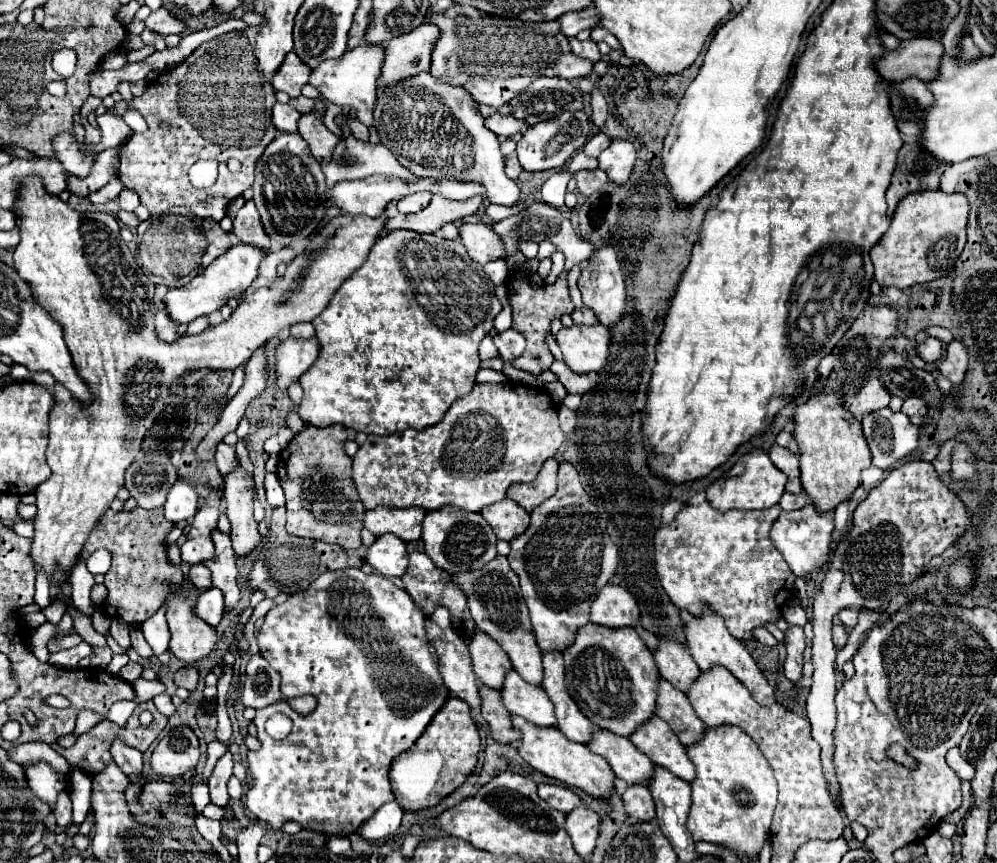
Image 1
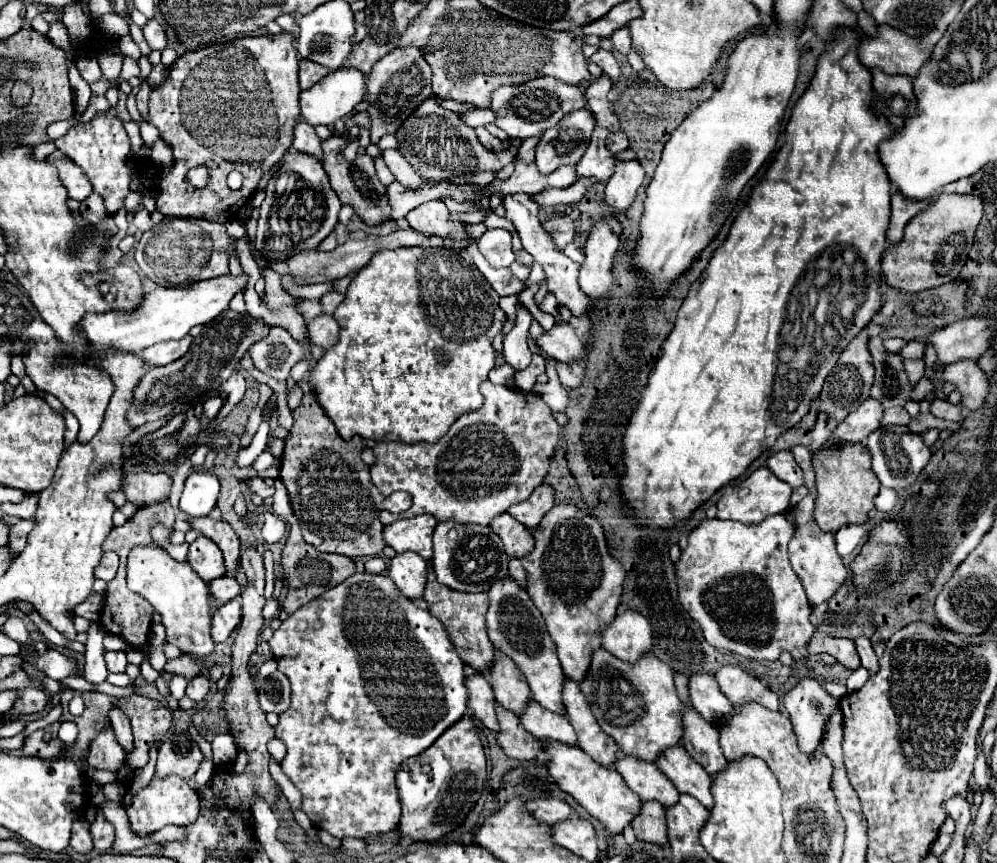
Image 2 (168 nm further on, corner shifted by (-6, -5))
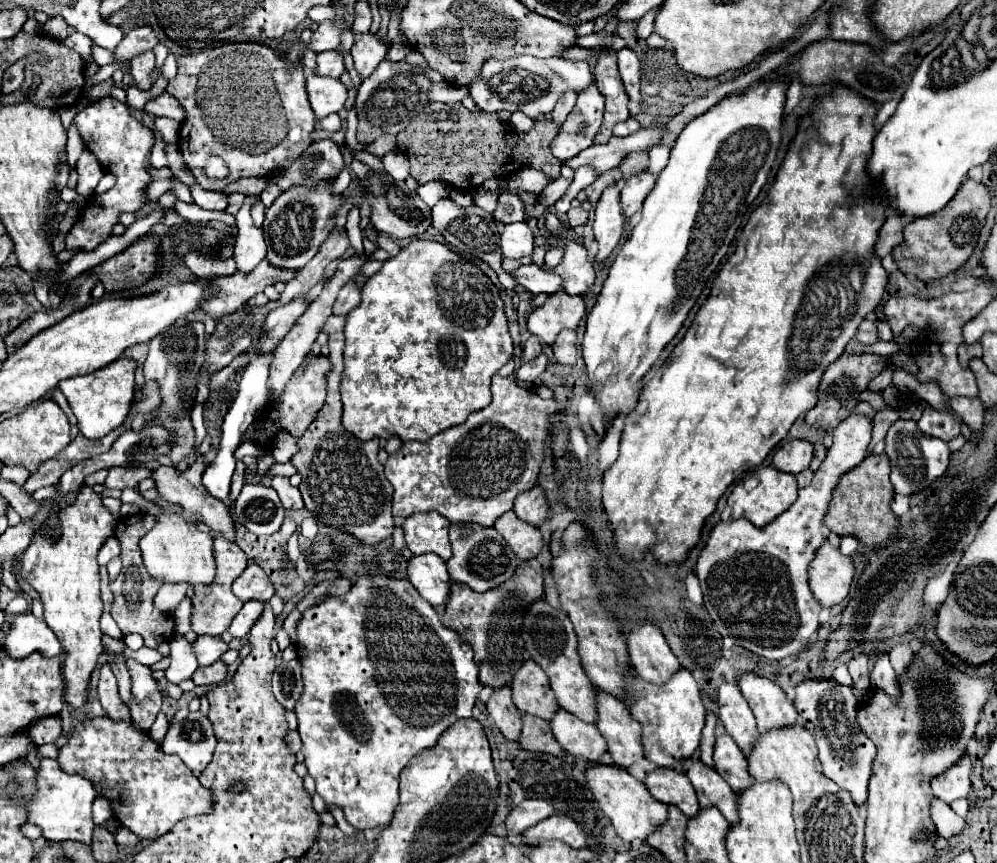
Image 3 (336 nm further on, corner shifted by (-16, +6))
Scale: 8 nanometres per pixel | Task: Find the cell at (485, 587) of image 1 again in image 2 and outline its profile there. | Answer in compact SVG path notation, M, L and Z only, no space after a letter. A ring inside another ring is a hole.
M510 576L504 580L498 580L488 590L488 612L486 612L486 626L488 626L488 638L506 656L510 656L520 672L526 676L526 682L532 690L532 700L536 700L540 706L554 710L558 714L562 712L562 668L556 658L556 646L548 636L546 624L542 620L542 614L532 604L528 592L514 582Z

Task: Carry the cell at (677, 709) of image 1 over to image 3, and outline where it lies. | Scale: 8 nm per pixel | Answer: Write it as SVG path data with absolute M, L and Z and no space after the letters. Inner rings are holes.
M720 735L716 739L714 761L716 761L716 771L724 777L724 781L732 787L736 795L740 795L754 783L754 779L748 773L746 757L740 753L740 747L734 745L734 741L728 735Z

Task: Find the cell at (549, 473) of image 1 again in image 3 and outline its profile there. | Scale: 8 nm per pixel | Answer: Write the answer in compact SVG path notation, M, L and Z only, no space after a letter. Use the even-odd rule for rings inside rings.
M536 485L534 489L520 493L514 501L514 513L528 525L540 527L546 521L546 513L548 513L544 489L540 485Z

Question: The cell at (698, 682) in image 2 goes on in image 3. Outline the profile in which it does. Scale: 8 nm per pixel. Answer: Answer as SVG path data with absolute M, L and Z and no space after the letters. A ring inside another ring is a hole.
M722 683L718 691L718 705L720 705L720 721L726 729L726 733L736 741L736 745L742 749L744 757L750 755L752 745L760 737L756 729L756 719L752 715L752 709L748 707L746 699L742 697L738 685L734 683Z

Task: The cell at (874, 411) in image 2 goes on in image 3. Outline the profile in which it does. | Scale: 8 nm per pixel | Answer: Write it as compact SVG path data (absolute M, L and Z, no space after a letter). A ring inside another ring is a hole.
M850 415L834 433L834 443L824 463L814 473L812 483L798 489L798 499L788 511L764 529L756 529L748 519L718 523L696 565L704 603L718 633L764 659L776 661L808 649L810 637L820 627L820 603L816 603L808 587L808 565L824 541L822 521L832 489L844 473L860 465L866 457L872 425L864 415ZM784 565L788 575L784 575Z

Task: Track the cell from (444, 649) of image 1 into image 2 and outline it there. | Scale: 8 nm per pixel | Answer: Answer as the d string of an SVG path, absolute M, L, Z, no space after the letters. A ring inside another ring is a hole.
M472 672L466 676L466 690L468 690L468 708L474 710L474 716L490 730L498 732L498 722L494 714L494 692L482 672Z

